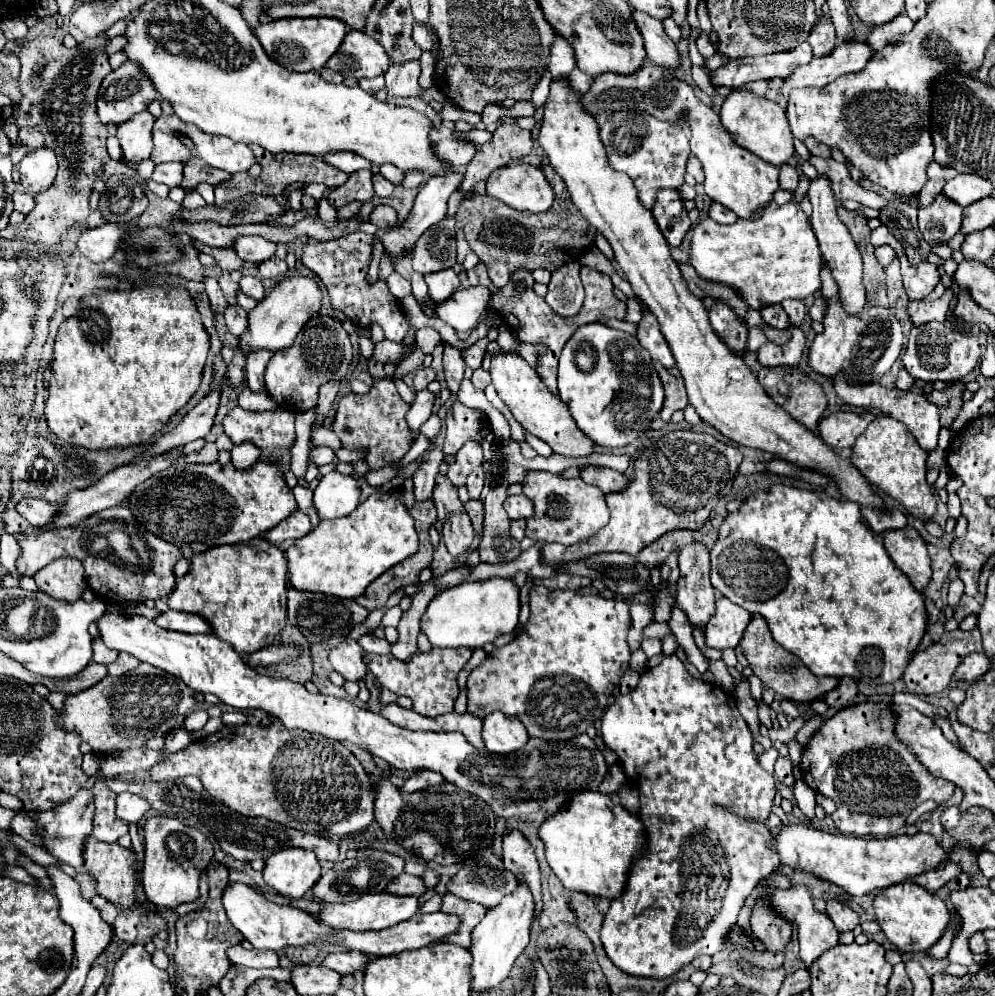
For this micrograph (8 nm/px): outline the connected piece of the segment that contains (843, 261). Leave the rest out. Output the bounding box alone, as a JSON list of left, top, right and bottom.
[809,176,865,314]

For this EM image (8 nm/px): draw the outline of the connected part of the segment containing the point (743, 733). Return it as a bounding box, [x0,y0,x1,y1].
[601,656,781,978]

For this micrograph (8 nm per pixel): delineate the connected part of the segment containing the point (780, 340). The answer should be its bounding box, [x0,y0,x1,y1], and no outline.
[763,327,791,344]

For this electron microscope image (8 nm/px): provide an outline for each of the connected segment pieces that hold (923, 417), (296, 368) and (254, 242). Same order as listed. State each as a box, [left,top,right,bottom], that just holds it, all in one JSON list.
[[833,374,941,452],[265,316,353,412],[235,236,277,264]]

